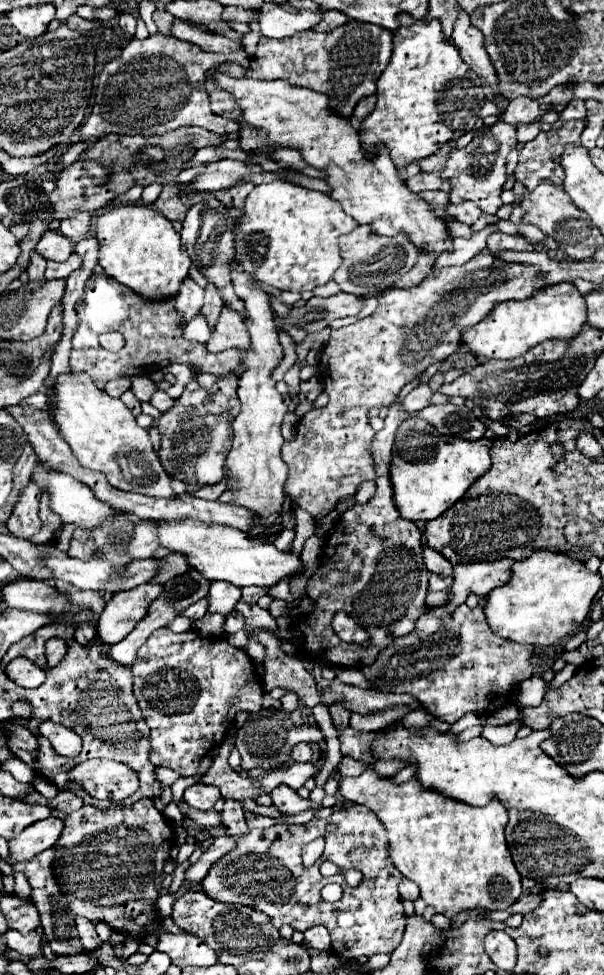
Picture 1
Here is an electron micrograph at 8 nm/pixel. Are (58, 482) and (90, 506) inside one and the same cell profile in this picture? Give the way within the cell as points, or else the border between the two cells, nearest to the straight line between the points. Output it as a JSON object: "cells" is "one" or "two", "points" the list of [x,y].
{"cells":"one","points":[[74,498]]}

